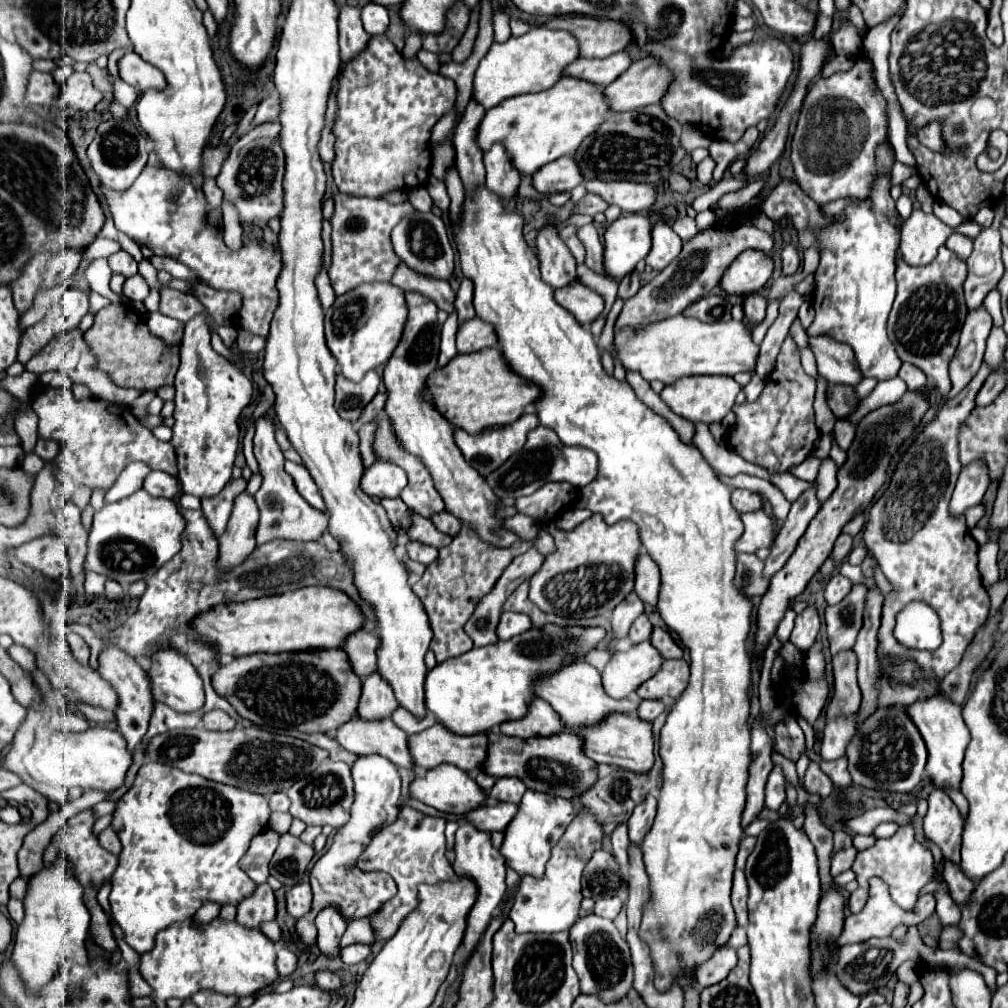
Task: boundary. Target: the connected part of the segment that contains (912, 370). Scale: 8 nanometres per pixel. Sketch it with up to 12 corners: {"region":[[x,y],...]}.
{"region":[[902,364],[898,376],[908,384],[908,390],[926,386],[926,376],[920,368]]}

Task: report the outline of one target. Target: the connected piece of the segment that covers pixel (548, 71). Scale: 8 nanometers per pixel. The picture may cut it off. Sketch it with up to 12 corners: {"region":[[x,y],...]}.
{"region":[[532,28],[480,60],[484,108],[548,90],[580,58],[574,34]]}

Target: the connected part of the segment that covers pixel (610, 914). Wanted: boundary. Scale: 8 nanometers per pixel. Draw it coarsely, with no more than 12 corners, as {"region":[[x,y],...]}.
{"region":[[604,898],[596,902],[598,916],[614,920],[622,908],[620,898]]}

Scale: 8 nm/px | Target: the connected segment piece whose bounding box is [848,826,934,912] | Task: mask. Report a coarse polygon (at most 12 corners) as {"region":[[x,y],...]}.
{"region":[[912,826],[876,840],[852,864],[850,912],[868,900],[872,876],[900,908],[914,910],[932,878],[932,852]]}

